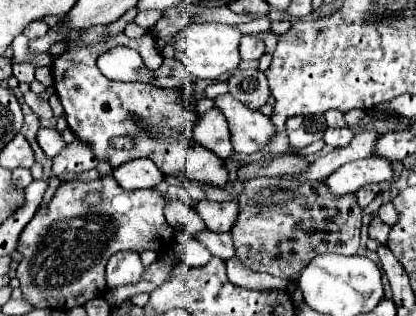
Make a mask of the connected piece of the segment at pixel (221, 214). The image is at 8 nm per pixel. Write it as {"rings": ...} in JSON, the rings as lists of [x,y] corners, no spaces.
{"rings":[[[202,200],[202,202],[198,202],[196,212],[206,222],[208,230],[230,232],[230,228],[236,222],[236,216],[238,216],[238,204],[236,204],[236,200],[234,202],[222,202],[222,204]]]}

